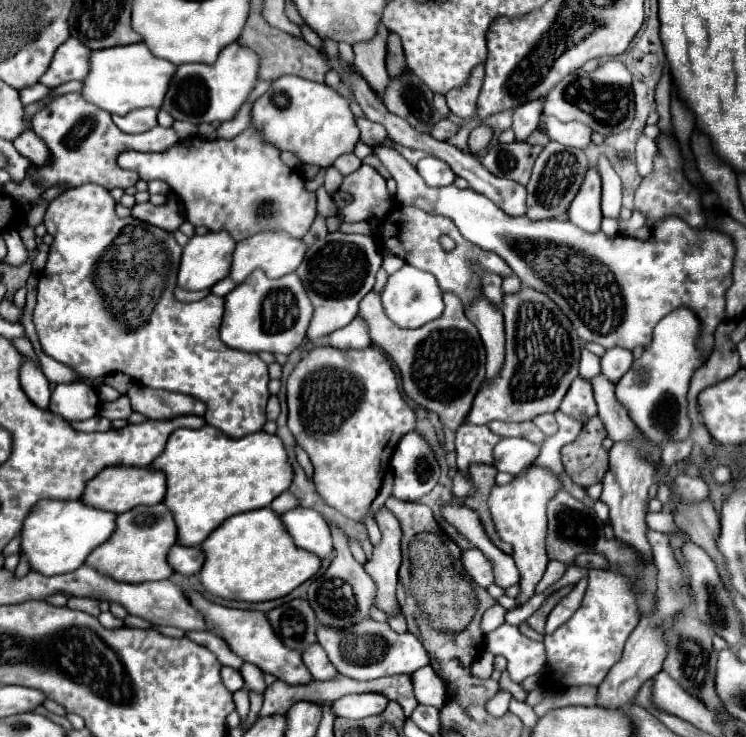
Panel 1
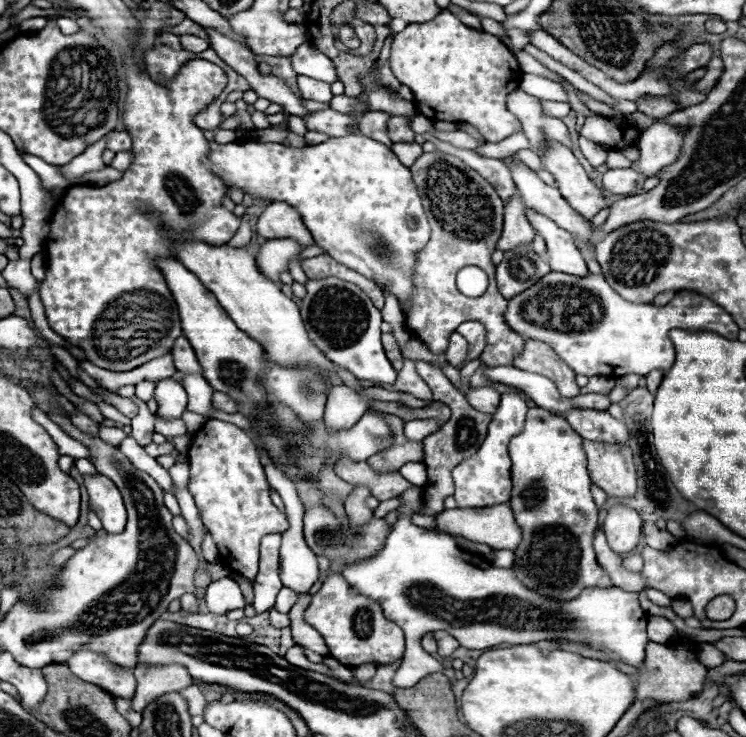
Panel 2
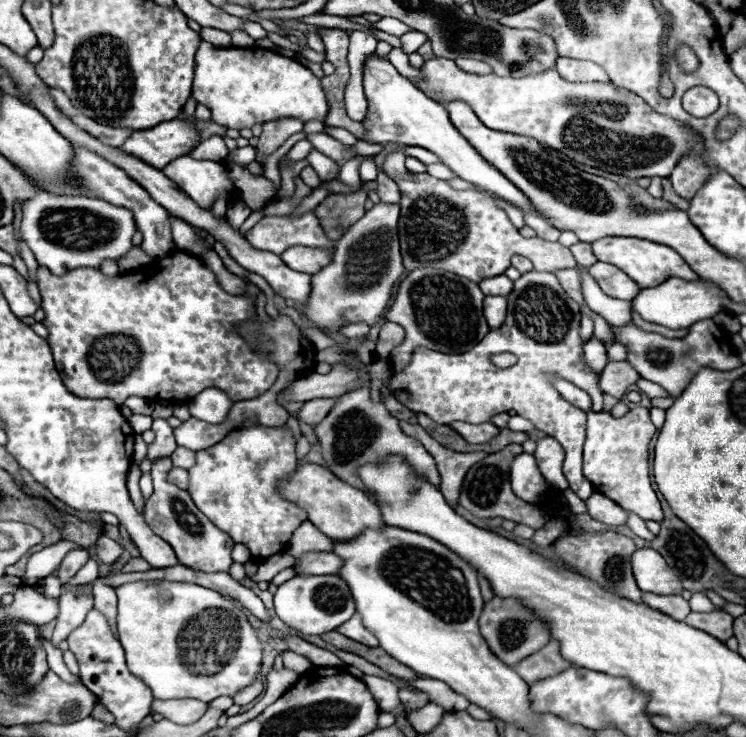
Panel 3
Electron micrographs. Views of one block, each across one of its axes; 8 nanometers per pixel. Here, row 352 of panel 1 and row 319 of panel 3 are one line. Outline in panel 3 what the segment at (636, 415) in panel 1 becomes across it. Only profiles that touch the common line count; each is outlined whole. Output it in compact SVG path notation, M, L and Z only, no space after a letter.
M668 278L664 284L656 286L656 288L644 288L640 290L640 294L632 300L632 308L642 316L642 320L652 322L652 324L660 324L672 330L680 330L680 328L688 328L692 326L696 320L704 320L704 318L712 318L714 314L722 312L722 300L726 298L726 292L708 282L686 282L680 278Z

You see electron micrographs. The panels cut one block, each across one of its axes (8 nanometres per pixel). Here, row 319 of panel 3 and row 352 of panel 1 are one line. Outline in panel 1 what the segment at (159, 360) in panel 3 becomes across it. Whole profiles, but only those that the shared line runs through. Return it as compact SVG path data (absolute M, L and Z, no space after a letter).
M94 184L70 188L56 196L48 204L44 224L54 242L48 252L46 268L38 280L34 326L42 350L50 358L74 368L86 378L122 372L144 386L194 396L206 404L206 424L218 428L228 438L242 438L262 430L266 422L266 402L270 398L268 368L258 354L240 352L220 340L220 322L224 314L222 298L210 296L196 304L180 304L174 298L182 248L172 232L132 216L118 218L110 192Z

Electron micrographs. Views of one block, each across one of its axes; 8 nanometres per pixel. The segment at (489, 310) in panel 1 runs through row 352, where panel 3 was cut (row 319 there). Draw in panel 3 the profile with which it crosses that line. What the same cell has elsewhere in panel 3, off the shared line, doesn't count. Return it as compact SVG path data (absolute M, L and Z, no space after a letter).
M486 296L484 316L486 316L490 328L498 328L506 316L506 298L504 296Z

